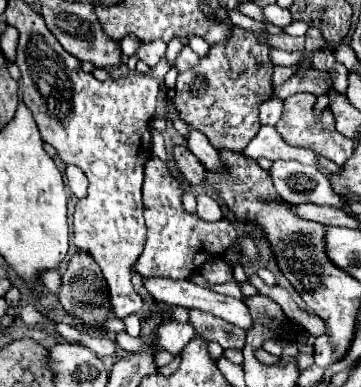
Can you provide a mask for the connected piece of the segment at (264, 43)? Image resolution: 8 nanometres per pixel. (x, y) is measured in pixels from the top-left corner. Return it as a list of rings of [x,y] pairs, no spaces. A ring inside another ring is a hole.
[[[236,26],[228,44],[214,46],[214,50],[210,50],[210,56],[202,58],[196,68],[178,74],[174,104],[180,112],[180,118],[204,132],[216,150],[242,152],[258,134],[260,106],[274,94],[274,64],[270,62],[270,48],[304,50],[304,38],[294,38],[290,34],[268,34],[260,38]]]

